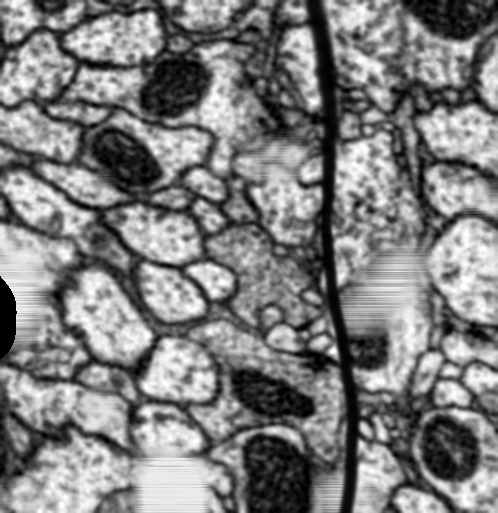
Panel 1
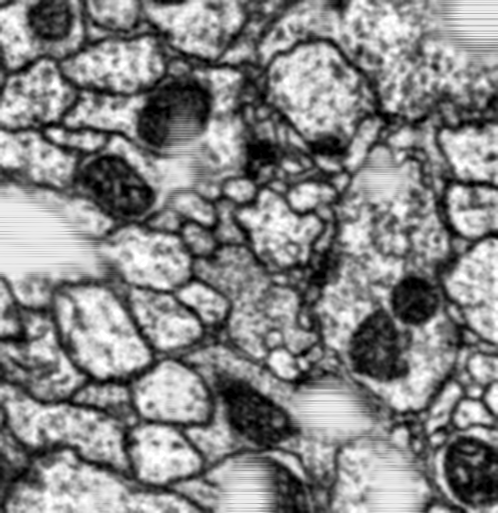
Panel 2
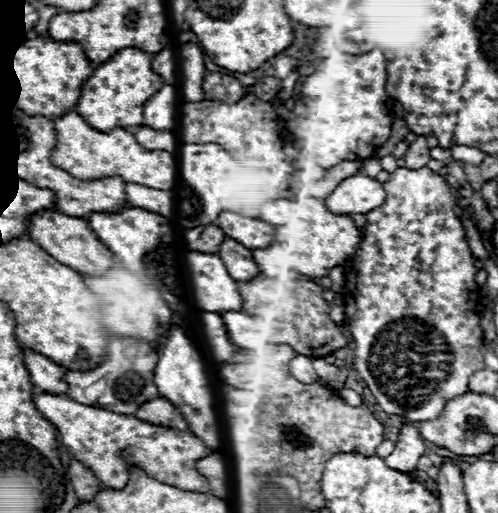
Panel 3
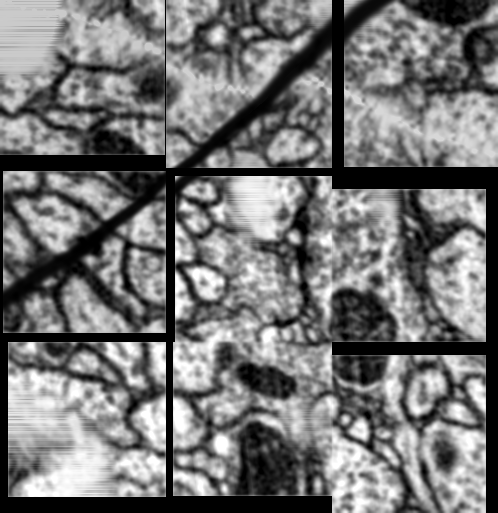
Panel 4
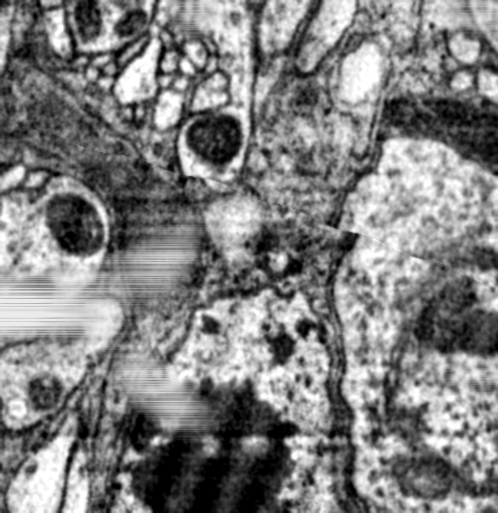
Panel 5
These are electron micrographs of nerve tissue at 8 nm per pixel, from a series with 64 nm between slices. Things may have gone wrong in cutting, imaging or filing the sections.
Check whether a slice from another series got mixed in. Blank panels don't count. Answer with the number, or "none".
5

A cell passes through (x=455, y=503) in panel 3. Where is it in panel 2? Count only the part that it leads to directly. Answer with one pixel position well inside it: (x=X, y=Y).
(x=382, y=310)

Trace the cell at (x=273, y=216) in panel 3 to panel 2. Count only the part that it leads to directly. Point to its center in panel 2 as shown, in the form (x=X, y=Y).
(x=243, y=190)

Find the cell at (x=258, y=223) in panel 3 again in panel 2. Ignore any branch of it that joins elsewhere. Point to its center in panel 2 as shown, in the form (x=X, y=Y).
(x=192, y=207)

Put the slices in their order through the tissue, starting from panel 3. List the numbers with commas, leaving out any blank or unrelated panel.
3, 4, 1, 2

